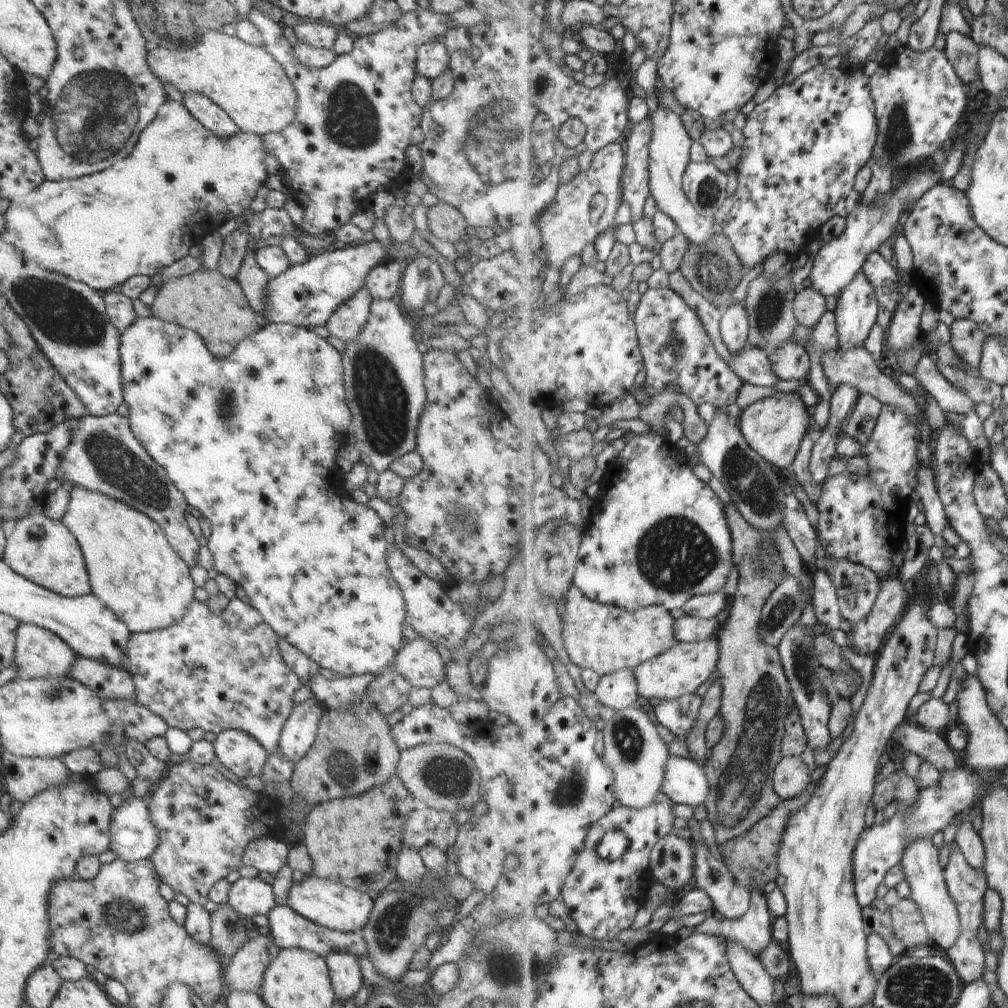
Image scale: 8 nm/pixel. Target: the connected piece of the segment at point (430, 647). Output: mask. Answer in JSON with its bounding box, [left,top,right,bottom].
[392,637,445,689]

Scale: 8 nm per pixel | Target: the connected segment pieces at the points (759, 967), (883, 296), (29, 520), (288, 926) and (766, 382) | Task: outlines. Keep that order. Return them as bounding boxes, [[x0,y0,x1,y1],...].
[[728,940,777,1006],[863,252,906,332],[2,510,92,597],[265,905,370,964],[730,343,780,388]]

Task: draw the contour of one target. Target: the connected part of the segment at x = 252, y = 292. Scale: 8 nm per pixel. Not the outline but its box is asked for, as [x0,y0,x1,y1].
[242,252,270,317]

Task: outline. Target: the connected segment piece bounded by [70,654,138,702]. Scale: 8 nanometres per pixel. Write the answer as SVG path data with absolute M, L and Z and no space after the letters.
M80 654L74 656L70 678L90 688L100 700L128 700L138 702L132 676L124 668L108 666L100 660L90 660Z

